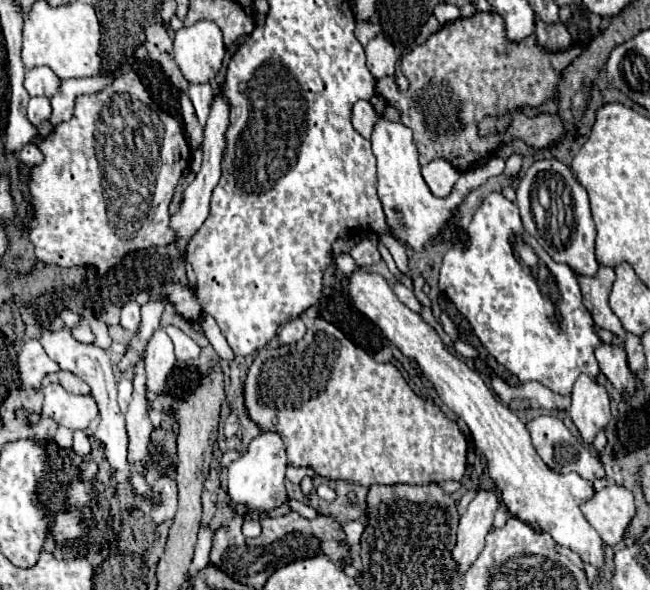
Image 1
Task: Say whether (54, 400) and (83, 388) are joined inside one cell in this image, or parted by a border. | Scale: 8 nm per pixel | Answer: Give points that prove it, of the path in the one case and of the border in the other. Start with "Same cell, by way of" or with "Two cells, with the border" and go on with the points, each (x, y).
Two cells, with the border (50, 381), (58, 383), (59, 385), (61, 385), (61, 387), (64, 387), (70, 394), (73, 395), (91, 394)

